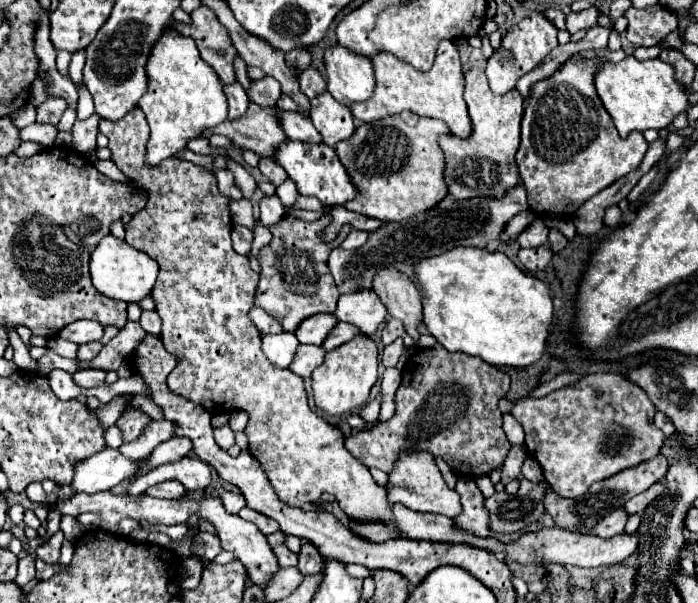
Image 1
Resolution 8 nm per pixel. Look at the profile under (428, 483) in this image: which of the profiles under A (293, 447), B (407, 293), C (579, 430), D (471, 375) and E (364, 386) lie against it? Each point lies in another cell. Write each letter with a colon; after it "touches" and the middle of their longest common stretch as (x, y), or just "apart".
A: touches (412, 509)
B: apart
C: apart
D: touches (410, 452)
E: apart

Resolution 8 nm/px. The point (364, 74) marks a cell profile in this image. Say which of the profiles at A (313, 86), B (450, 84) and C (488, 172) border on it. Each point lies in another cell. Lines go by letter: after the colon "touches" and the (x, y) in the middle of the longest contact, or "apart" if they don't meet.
A: touches (325, 83)
B: touches (374, 86)
C: apart

